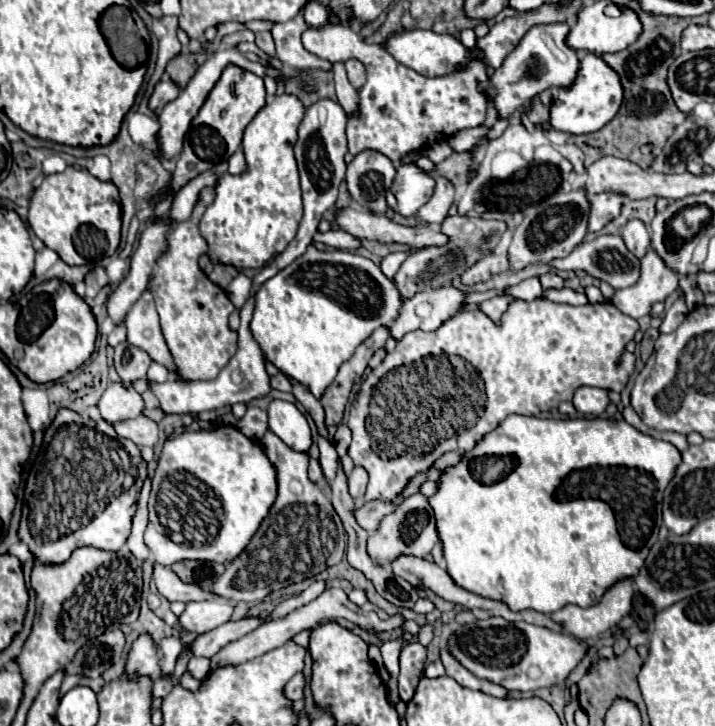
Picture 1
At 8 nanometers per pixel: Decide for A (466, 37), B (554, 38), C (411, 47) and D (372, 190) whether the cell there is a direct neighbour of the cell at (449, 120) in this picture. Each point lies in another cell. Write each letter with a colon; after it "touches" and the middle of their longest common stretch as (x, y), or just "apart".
A: touches (477, 55)
B: touches (483, 82)
C: touches (423, 74)
D: touches (377, 151)

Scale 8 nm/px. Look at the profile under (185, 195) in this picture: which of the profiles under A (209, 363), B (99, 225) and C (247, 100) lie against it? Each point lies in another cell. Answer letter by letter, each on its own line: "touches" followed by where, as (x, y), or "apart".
A: touches (194, 205)
B: apart
C: touches (183, 186)

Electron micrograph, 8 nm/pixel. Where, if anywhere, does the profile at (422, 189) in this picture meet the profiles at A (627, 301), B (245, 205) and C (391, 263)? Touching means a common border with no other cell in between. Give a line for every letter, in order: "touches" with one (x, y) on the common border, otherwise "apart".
A: apart
B: apart
C: apart

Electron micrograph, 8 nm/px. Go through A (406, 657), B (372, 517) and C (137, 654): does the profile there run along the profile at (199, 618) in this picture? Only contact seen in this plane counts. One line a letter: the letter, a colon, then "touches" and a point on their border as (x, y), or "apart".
A: apart
B: apart
C: apart

